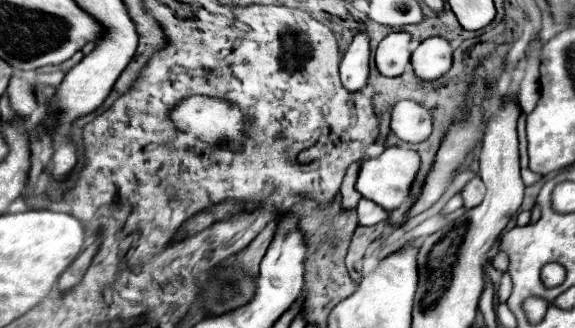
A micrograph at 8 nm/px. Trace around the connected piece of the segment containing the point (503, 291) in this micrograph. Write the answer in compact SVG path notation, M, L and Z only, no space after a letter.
M504 273L502 281L500 281L500 287L498 287L498 299L500 299L500 303L506 303L508 297L510 297L510 293L512 293L512 279L510 279L508 273Z

